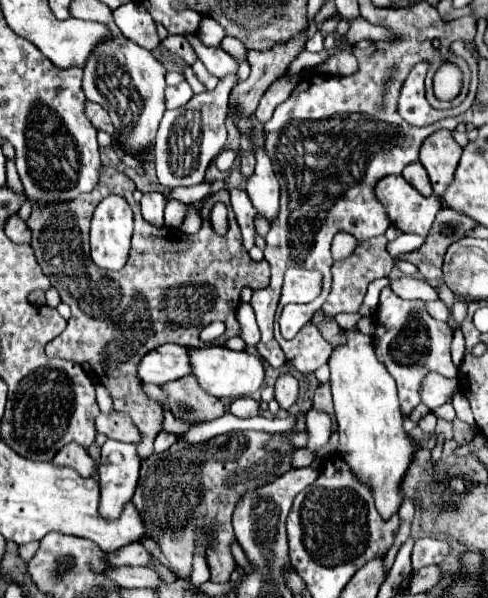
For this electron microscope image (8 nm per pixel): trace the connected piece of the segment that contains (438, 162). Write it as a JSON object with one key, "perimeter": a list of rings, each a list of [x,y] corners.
{"perimeter":[[[440,129],[432,133],[420,147],[420,163],[426,167],[428,177],[434,187],[434,195],[442,197],[444,189],[454,177],[456,165],[460,161],[462,147],[454,141],[452,131]]]}

